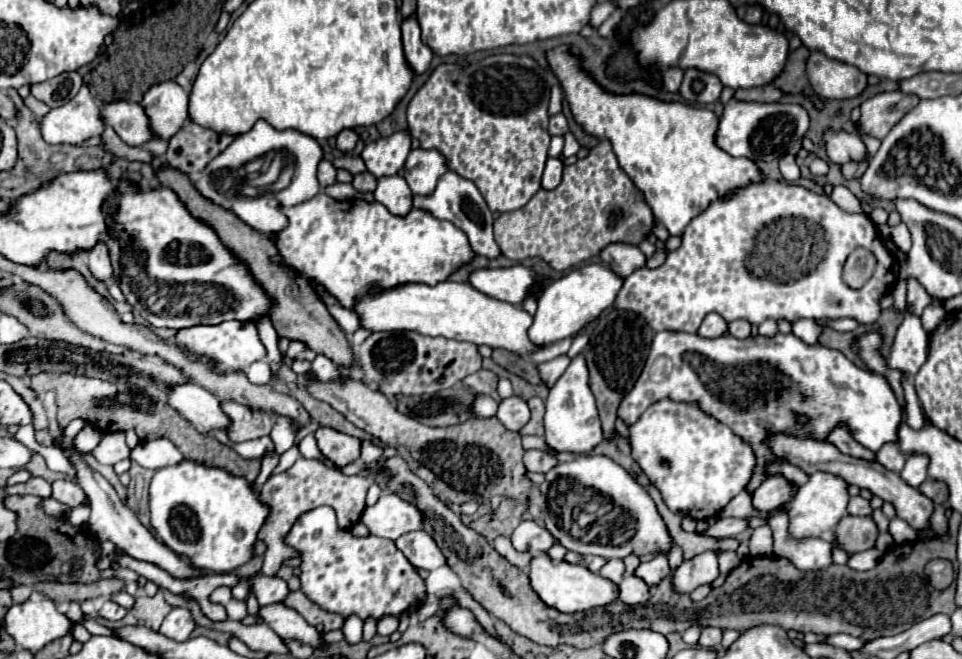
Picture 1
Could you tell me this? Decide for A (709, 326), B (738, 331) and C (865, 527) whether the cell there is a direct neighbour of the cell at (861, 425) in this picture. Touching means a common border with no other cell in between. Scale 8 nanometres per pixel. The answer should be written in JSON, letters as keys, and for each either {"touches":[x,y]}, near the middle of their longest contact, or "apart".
{"A":{"touches":[710,338]},"B":{"touches":[740,338]},"C":"apart"}

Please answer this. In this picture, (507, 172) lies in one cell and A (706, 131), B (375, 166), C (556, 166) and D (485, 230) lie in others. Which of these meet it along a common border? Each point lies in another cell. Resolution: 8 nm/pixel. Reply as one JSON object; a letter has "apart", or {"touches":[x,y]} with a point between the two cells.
{"A":{"touches":[554,74]},"B":{"touches":[409,135]},"C":{"touches":[543,171]},"D":{"touches":[475,186]}}

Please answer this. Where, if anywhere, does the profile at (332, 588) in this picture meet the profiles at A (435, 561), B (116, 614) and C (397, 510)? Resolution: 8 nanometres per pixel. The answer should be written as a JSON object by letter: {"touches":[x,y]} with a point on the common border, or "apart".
{"A":{"touches":[404,555]},"B":"apart","C":{"touches":[383,537]}}

